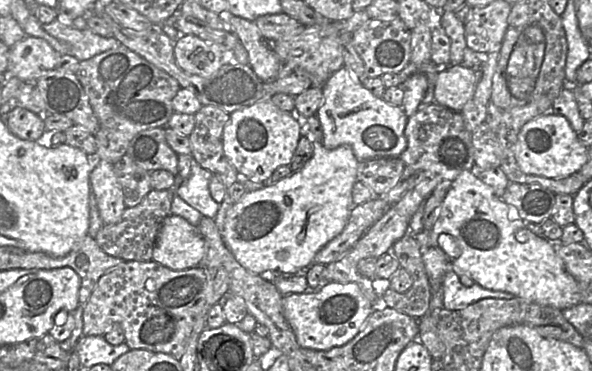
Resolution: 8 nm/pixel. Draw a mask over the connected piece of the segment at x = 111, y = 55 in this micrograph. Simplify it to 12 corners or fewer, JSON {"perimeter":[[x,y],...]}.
{"perimeter":[[124,45],[74,73],[111,164],[166,127],[178,81]]}

